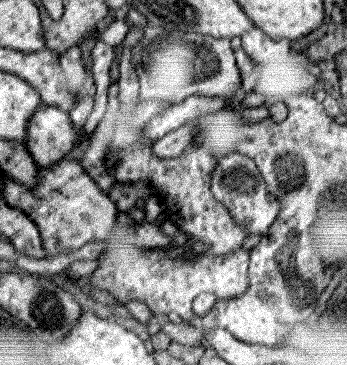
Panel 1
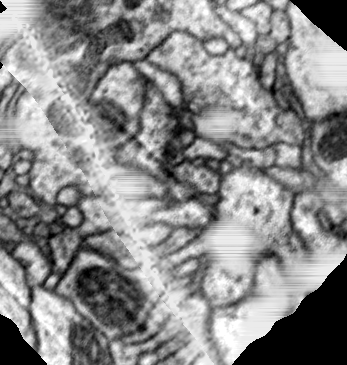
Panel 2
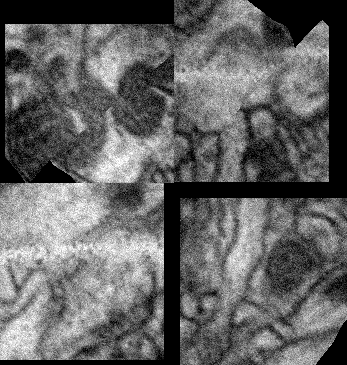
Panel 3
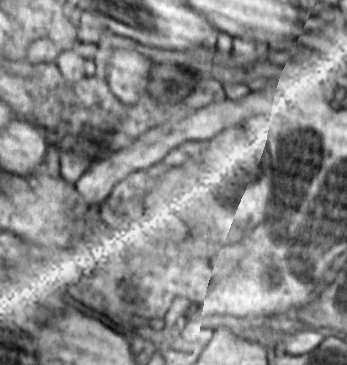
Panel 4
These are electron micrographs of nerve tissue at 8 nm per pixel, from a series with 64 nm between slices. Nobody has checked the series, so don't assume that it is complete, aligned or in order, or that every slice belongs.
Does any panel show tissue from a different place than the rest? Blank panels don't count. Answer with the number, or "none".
none

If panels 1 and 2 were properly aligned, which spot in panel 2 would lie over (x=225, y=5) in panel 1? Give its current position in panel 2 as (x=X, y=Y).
(x=37, y=313)

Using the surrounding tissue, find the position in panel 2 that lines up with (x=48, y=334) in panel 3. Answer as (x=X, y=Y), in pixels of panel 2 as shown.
(x=195, y=42)

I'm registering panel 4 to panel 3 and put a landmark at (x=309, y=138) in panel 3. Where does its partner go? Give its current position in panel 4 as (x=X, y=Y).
(x=56, y=117)

